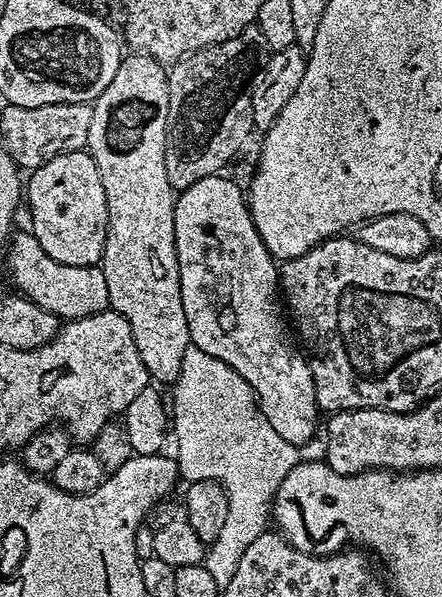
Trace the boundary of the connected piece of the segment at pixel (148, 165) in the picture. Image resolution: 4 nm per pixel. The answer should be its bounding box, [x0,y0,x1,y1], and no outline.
[86,53,191,385]

